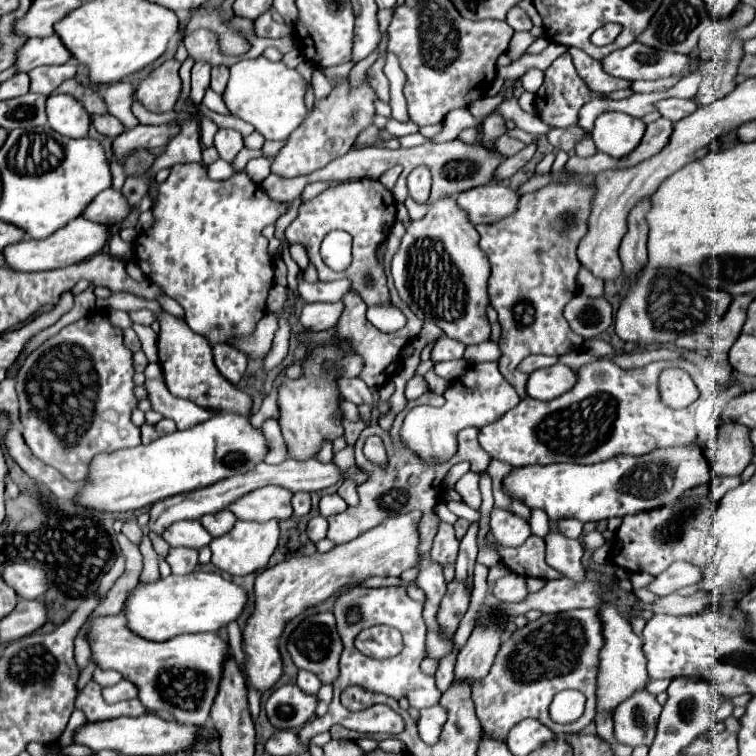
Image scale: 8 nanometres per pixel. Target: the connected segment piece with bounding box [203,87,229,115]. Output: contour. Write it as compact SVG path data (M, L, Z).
M207 87L205 91L205 97L203 97L203 105L209 109L209 111L215 111L215 113L221 113L221 115L229 115L223 99L219 93L215 93L211 87Z

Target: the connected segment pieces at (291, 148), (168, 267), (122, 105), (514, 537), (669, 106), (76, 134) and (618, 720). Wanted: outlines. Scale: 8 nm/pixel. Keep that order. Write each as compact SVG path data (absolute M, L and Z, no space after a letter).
M343 79L337 89L331 91L331 95L323 101L315 101L313 111L307 115L307 119L301 123L297 131L287 139L287 145L277 153L271 173L275 175L285 175L285 179L299 177L299 175L309 175L325 165L329 165L337 155L345 155L353 141L357 139L359 131L371 125L373 115L375 115L375 93L365 81L363 85L349 89L349 79Z
M199 163L173 165L173 167L171 167L171 173L169 173L169 177L167 177L167 181L159 183L157 203L155 203L153 209L151 209L151 211L153 211L153 217L155 217L155 223L153 223L143 235L139 235L139 237L135 239L135 243L133 243L133 245L135 245L135 259L137 259L137 265L139 265L139 269L145 273L145 277L147 277L149 281L157 283L165 295L173 297L173 299L185 309L185 321L187 321L187 325L189 325L195 333L203 335L211 345L227 343L229 339L233 339L233 337L237 337L237 335L253 335L257 321L265 315L267 295L269 295L269 291L271 291L271 287L273 287L273 259L271 259L271 255L269 255L269 251L267 251L267 243L269 243L269 241L263 237L261 231L263 231L265 225L274 224L276 220L288 210L290 205L290 203L276 202L269 199L269 197L265 195L265 191L263 191L259 185L255 185L245 173L235 173L235 175L233 175L231 179L227 179L227 181L213 181L213 179L209 179L209 175L205 173L205 169L203 169Z
M113 83L103 91L103 101L107 105L107 111L115 115L125 129L133 129L139 125L137 117L131 113L131 95L135 85L133 83Z
M493 509L491 535L495 543L501 547L519 547L531 535L531 529L529 529L529 523L525 523L521 517L501 509Z
M673 97L673 99L659 101L655 107L659 109L659 113L663 117L667 117L673 123L677 123L677 121L689 117L689 113L693 113L697 109L697 103L693 99L675 99Z
M53 95L47 99L47 121L59 135L81 139L89 131L89 113L71 95Z
M647 691L635 693L623 701L613 715L615 739L631 747L649 747L655 737L657 715L661 715L661 705L657 703L655 695L649 695Z

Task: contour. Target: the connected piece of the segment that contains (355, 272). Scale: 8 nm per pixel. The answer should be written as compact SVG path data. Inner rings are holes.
M359 179L355 183L339 185L335 189L327 189L321 195L303 201L299 207L297 219L285 229L285 235L289 243L301 243L307 245L309 259L315 263L319 279L321 281L335 281L349 277L353 281L351 289L355 289L367 305L377 305L389 301L389 291L385 285L385 273L383 267L375 261L375 249L387 239L387 231L395 221L395 199L389 189L385 189L377 179ZM341 229L347 231L353 237L353 261L363 261L359 267L347 267L345 271L337 273L331 271L329 267L321 267L321 255L319 255L319 245L323 237L333 231ZM365 277L371 277L371 283L365 283Z

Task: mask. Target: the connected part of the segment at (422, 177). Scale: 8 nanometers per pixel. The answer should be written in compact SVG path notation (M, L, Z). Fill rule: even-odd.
M417 167L409 173L407 177L407 187L409 187L409 197L413 197L417 203L427 203L429 193L431 193L431 173L427 167Z

